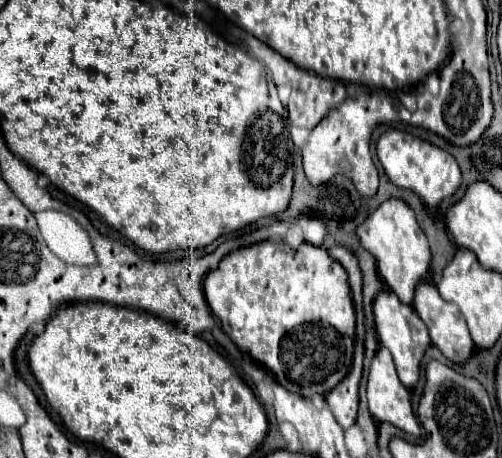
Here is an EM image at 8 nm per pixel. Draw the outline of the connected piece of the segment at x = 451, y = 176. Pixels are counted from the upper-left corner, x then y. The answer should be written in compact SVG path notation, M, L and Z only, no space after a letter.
M396 129L386 131L378 139L376 155L378 155L382 167L386 169L386 175L390 177L390 181L402 189L414 191L426 207L436 207L444 197L454 195L456 189L460 187L462 173L452 155L448 155L446 151L442 151L430 143L418 141L410 135L402 135Z

